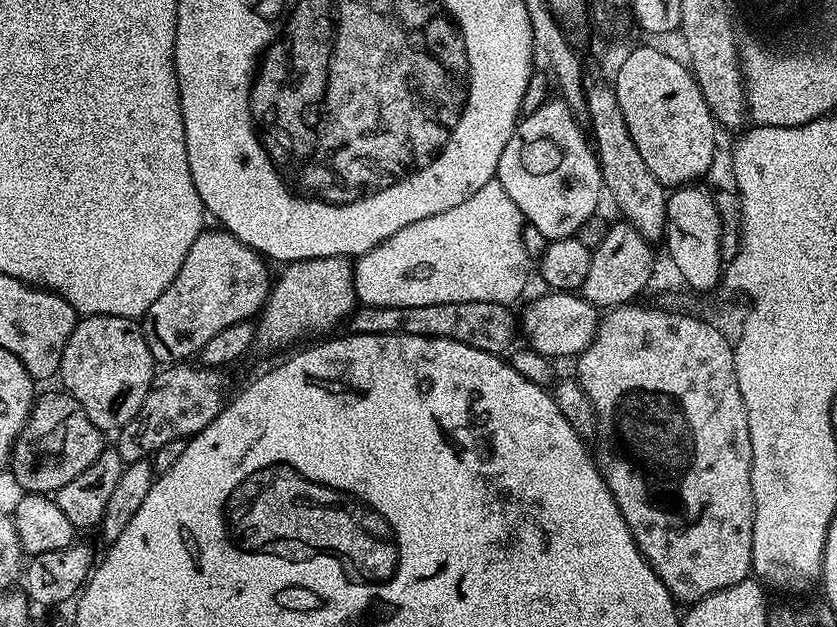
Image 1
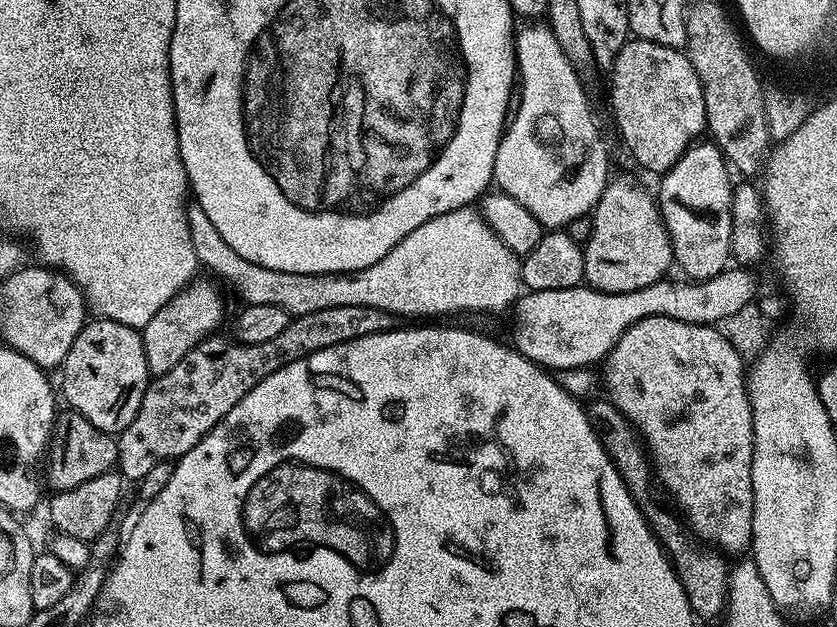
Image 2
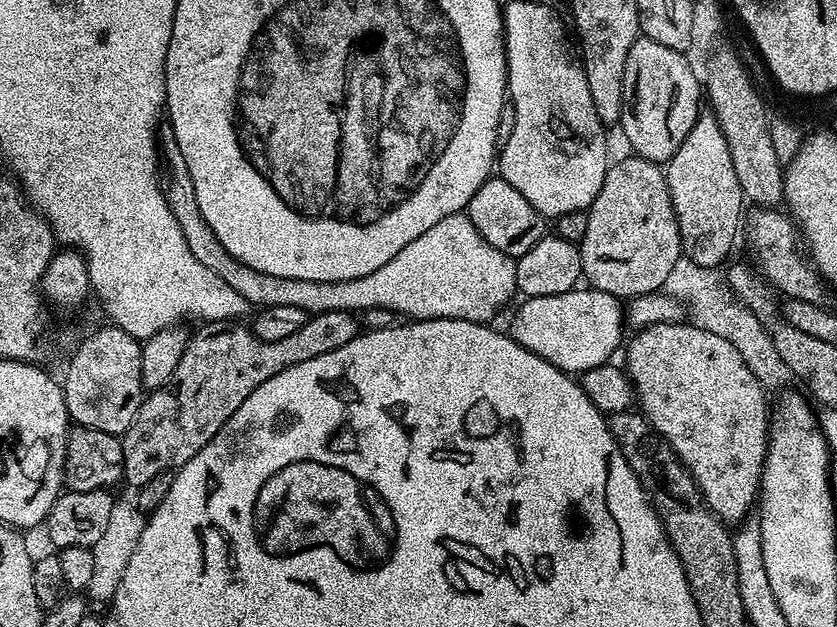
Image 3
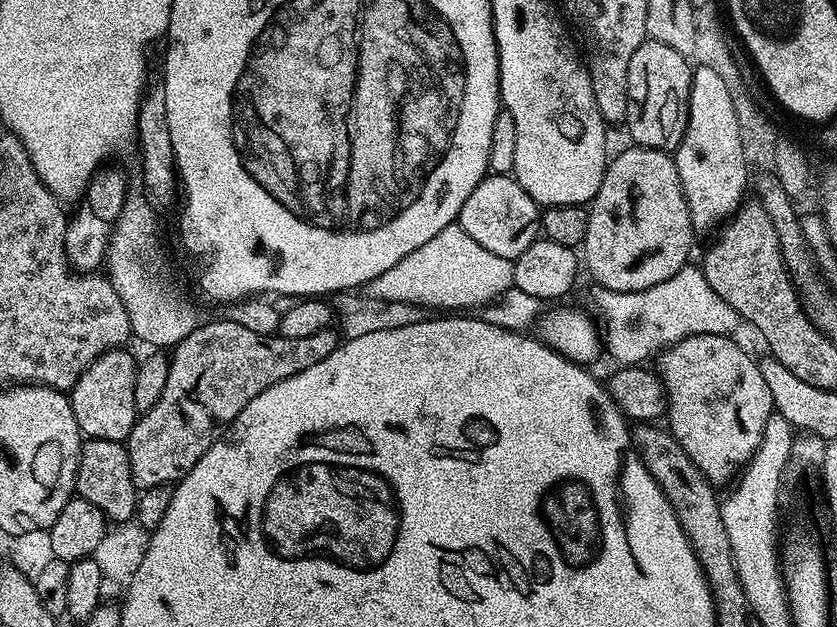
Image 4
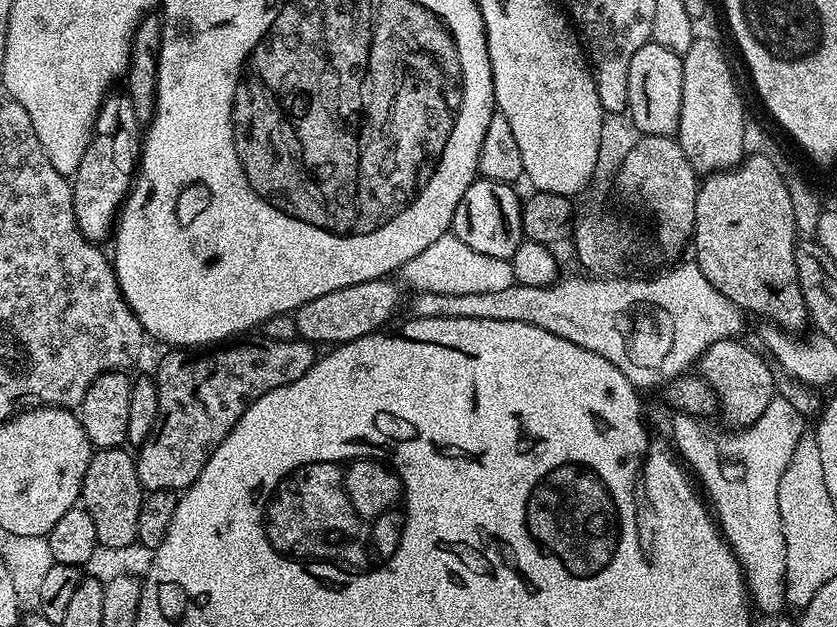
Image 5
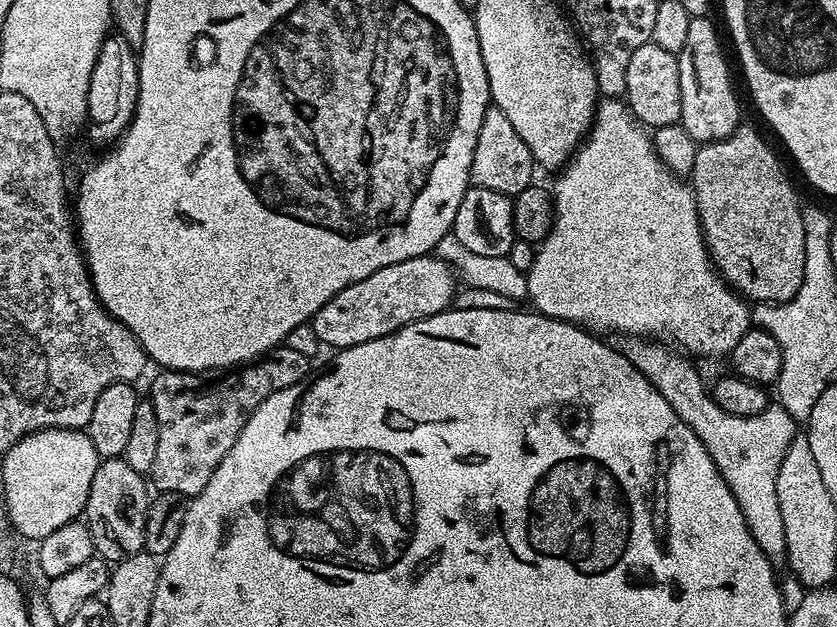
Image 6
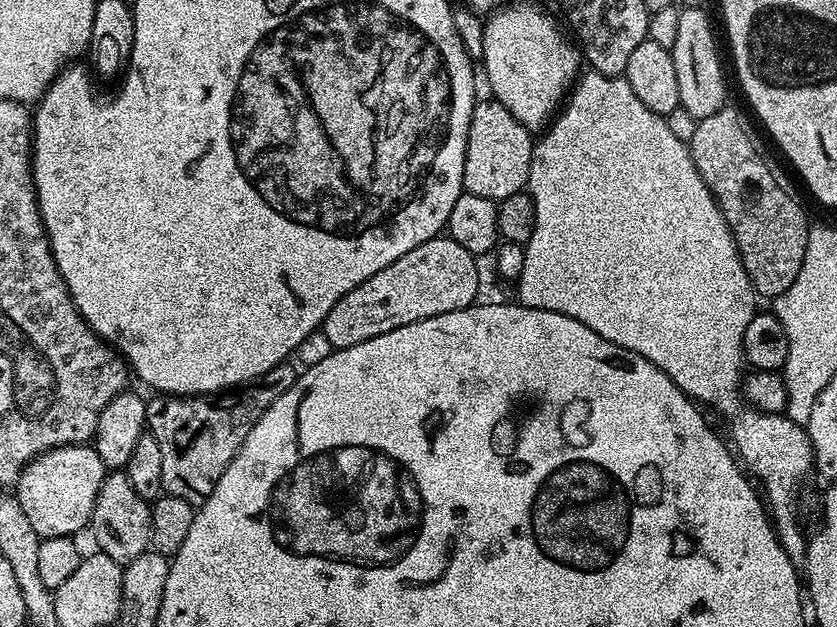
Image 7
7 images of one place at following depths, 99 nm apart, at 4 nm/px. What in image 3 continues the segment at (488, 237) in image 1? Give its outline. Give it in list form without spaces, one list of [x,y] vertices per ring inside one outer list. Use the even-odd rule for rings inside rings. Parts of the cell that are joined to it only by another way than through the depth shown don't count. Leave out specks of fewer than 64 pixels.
[[[171,134],[165,135],[165,140],[163,137],[159,141],[158,148],[162,153],[166,202],[174,218],[178,218],[182,234],[186,234],[186,246],[190,246],[190,254],[194,254],[194,258],[198,258],[206,270],[214,270],[214,274],[218,274],[226,286],[238,290],[238,294],[242,294],[250,306],[298,306],[298,310],[309,314],[347,311],[362,314],[371,308],[381,308],[393,314],[400,315],[401,312],[404,318],[413,321],[439,318],[492,322],[496,311],[512,295],[517,295],[516,260],[490,246],[490,242],[478,234],[474,222],[470,222],[467,214],[442,218],[442,222],[430,226],[426,234],[414,238],[410,246],[402,246],[402,250],[398,250],[398,254],[394,254],[386,266],[378,266],[374,274],[366,274],[362,278],[331,284],[262,274],[240,260],[235,260],[220,245],[206,218],[202,218],[186,158],[182,158],[182,150],[174,137]]]

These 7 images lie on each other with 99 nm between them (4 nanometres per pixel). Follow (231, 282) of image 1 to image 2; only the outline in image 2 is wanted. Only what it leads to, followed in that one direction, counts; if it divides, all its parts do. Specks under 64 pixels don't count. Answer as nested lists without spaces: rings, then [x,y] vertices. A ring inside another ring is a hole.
[[[193,279],[188,287],[184,288],[142,330],[144,349],[148,359],[148,370],[153,377],[166,374],[166,370],[174,370],[178,362],[191,350],[194,345],[207,340],[217,331],[216,328],[224,320],[224,300],[220,292],[211,284],[213,281]]]

